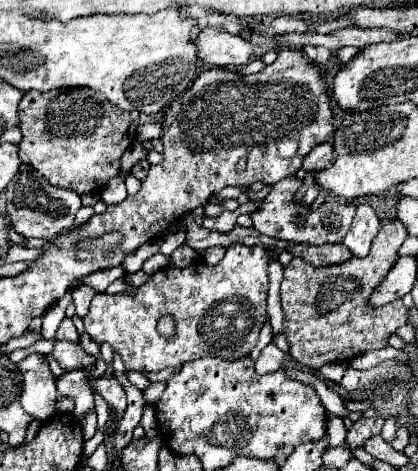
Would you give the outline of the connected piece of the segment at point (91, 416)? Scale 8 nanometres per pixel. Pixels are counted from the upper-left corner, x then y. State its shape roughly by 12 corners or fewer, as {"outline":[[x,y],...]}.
{"outline":[[90,411],[81,421],[85,440],[97,430],[97,414]]}

